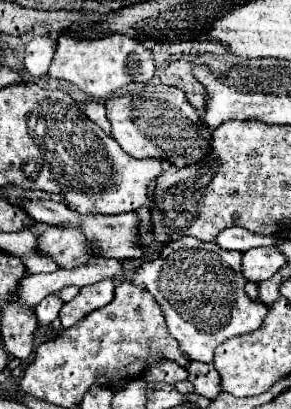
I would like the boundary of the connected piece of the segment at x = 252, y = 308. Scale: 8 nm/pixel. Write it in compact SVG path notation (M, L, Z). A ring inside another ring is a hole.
M186 236L166 244L156 260L142 264L134 272L132 282L144 286L156 298L170 334L178 340L188 358L212 362L218 344L234 336L250 334L262 326L266 306L246 296L240 260L242 252L226 252L216 242L208 244Z

